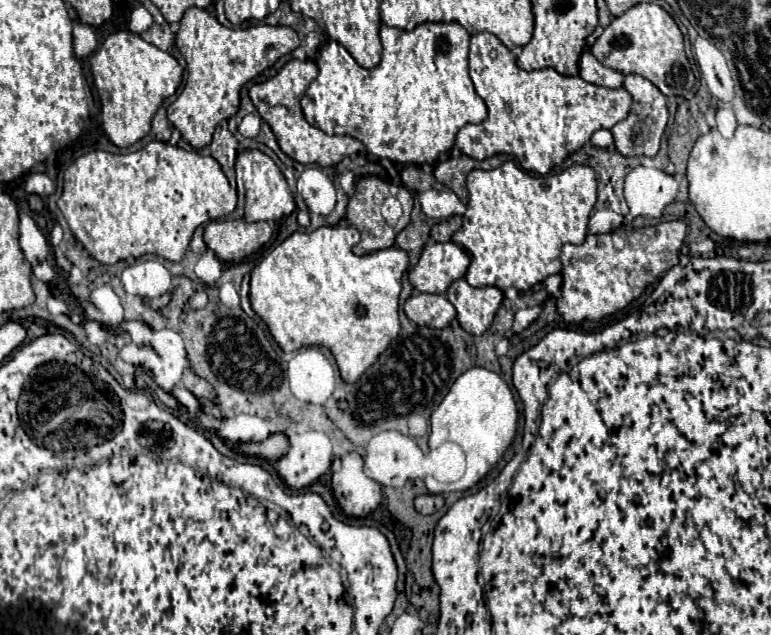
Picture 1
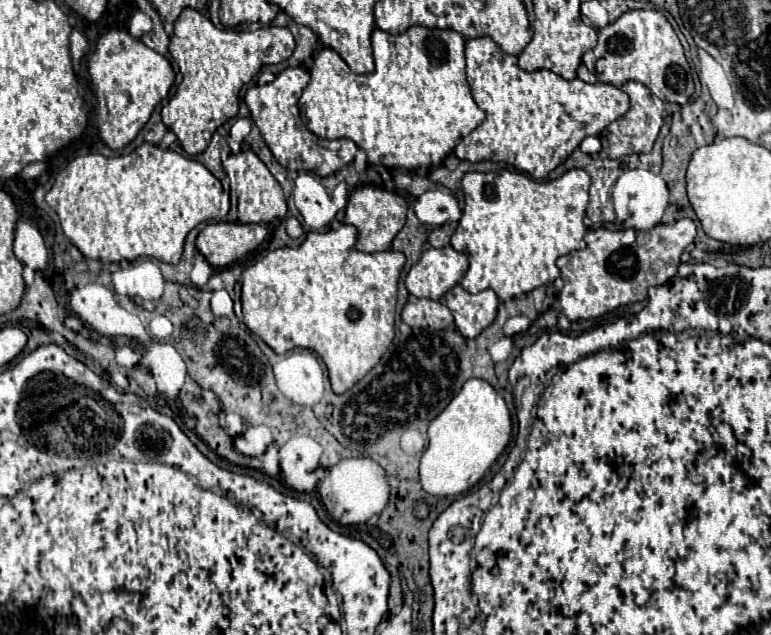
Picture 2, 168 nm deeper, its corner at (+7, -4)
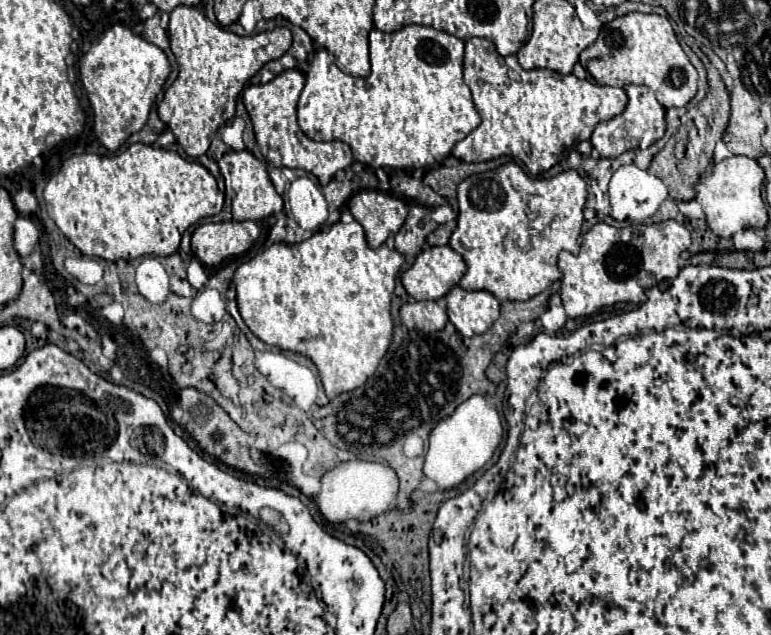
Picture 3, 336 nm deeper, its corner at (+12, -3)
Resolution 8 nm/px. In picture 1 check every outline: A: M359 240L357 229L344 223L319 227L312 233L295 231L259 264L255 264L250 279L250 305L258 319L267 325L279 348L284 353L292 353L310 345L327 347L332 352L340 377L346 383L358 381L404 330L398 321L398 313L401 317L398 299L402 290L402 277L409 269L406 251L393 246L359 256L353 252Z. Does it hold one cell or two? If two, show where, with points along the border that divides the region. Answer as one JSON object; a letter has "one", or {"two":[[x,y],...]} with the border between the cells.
{"A":"one"}

